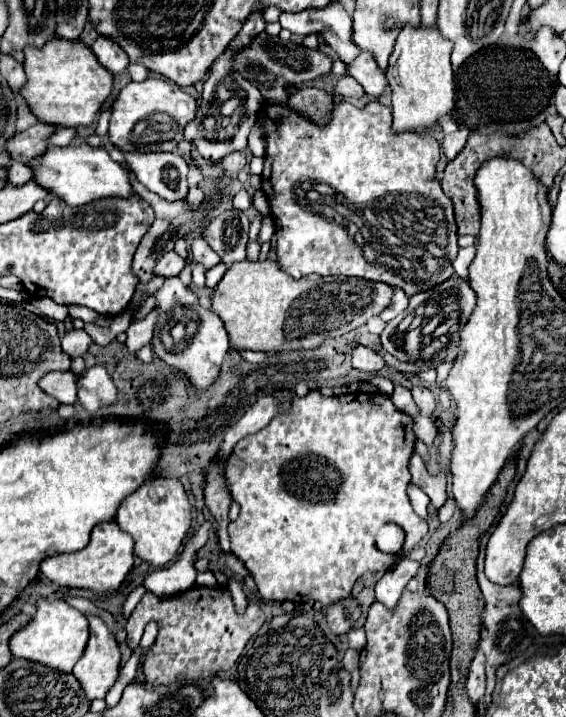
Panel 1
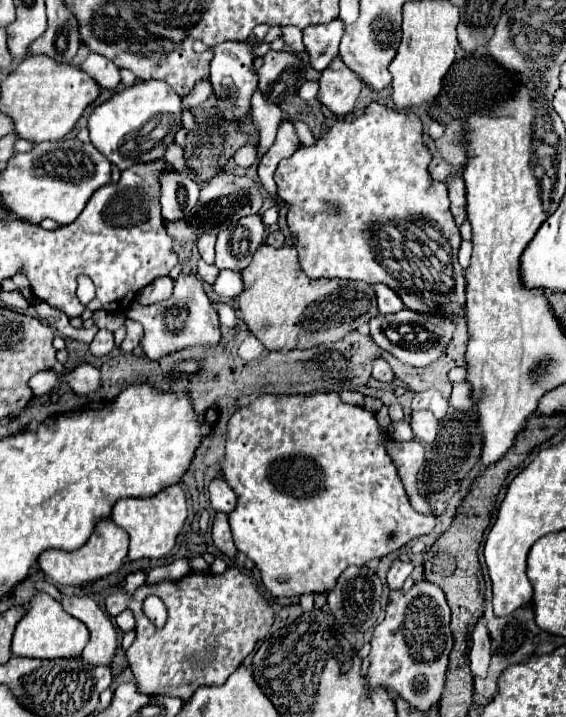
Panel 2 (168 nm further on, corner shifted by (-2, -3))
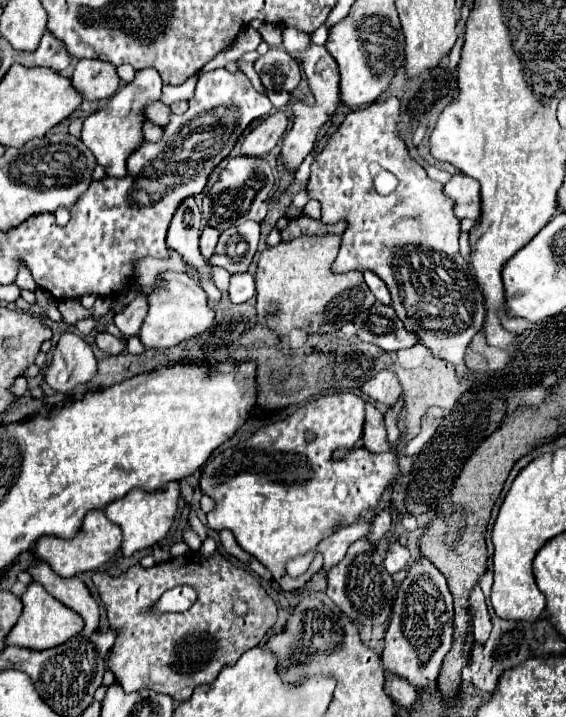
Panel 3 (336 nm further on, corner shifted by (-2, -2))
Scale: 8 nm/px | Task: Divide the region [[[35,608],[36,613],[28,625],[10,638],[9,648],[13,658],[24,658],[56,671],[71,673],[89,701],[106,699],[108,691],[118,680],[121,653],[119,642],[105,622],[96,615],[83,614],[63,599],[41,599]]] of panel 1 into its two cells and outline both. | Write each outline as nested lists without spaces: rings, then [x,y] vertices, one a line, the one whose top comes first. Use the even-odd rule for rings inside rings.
[[[41,599],[35,608],[36,613],[28,625],[24,625],[24,628],[10,638],[9,648],[13,658],[24,658],[52,667],[56,671],[72,673],[74,665],[82,658],[88,644],[90,636],[88,618],[63,599]]]
[[[87,613],[85,615],[88,618],[89,623],[89,640],[84,654],[78,662],[74,665],[74,669],[71,674],[76,677],[76,680],[80,683],[84,695],[91,701],[95,699],[106,699],[108,691],[112,689],[114,683],[118,680],[118,674],[120,672],[120,647],[119,642],[116,641],[115,636],[110,632],[110,629],[106,627],[105,622],[98,618],[98,616]]]

